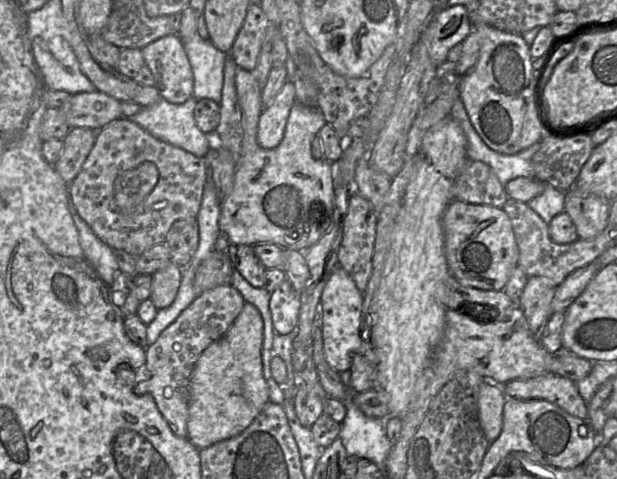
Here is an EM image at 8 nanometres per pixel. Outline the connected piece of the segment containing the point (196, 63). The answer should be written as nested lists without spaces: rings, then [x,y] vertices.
[[[195,33],[191,37],[182,39],[182,42],[193,72],[194,98],[196,100],[211,99],[220,104],[222,100],[222,90],[224,84],[224,67],[229,53],[220,51],[210,40],[203,39],[199,33]]]

